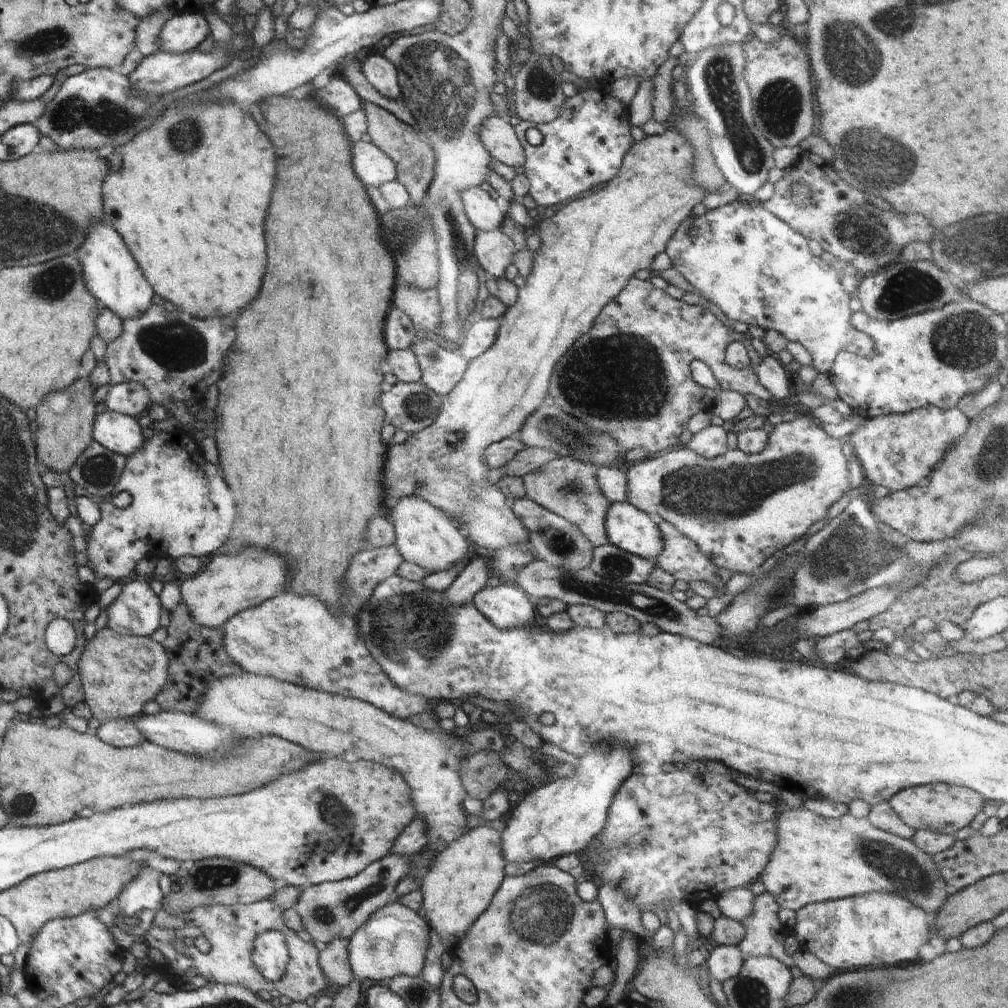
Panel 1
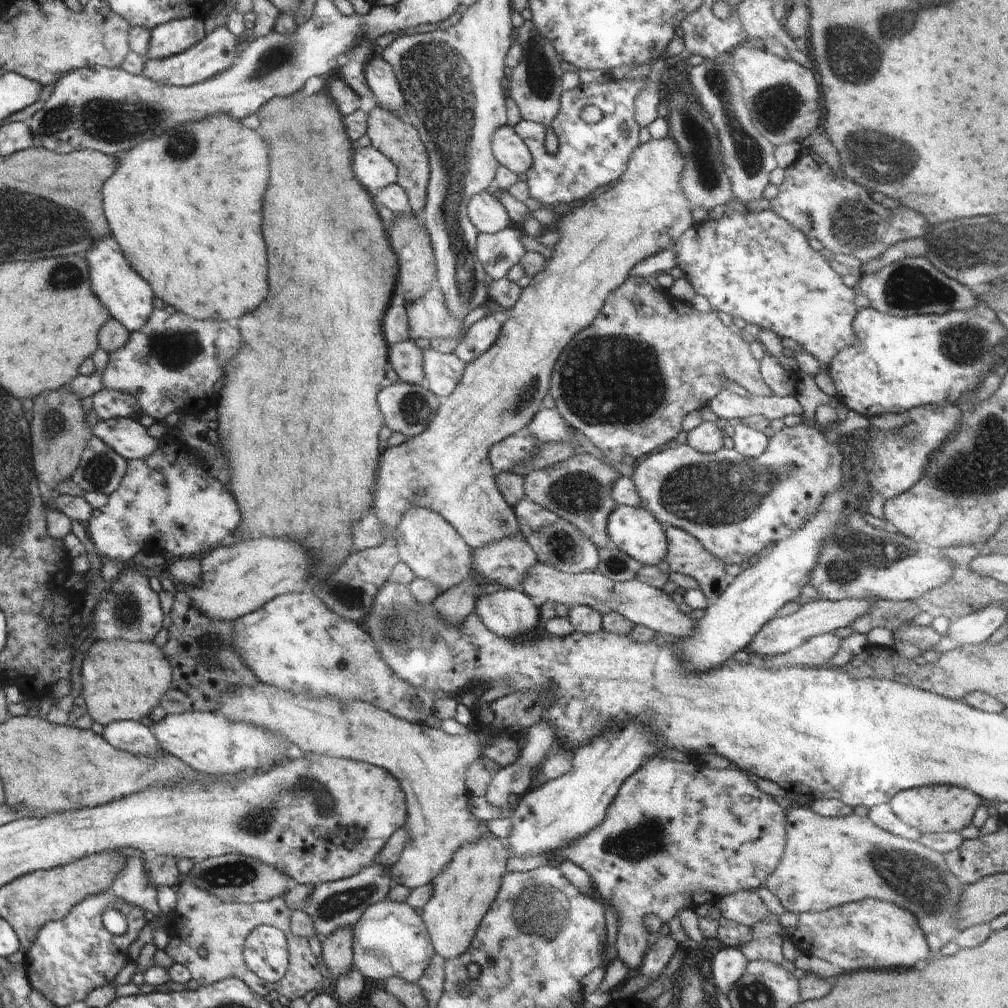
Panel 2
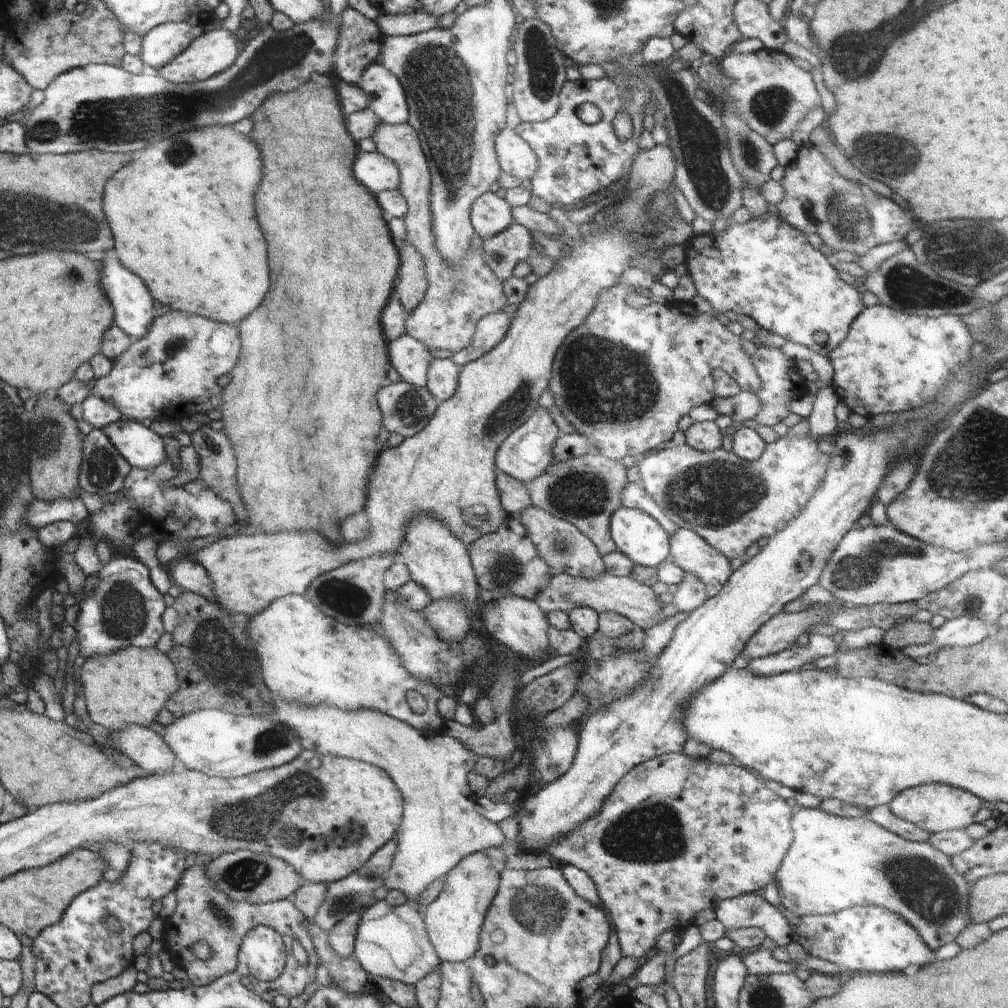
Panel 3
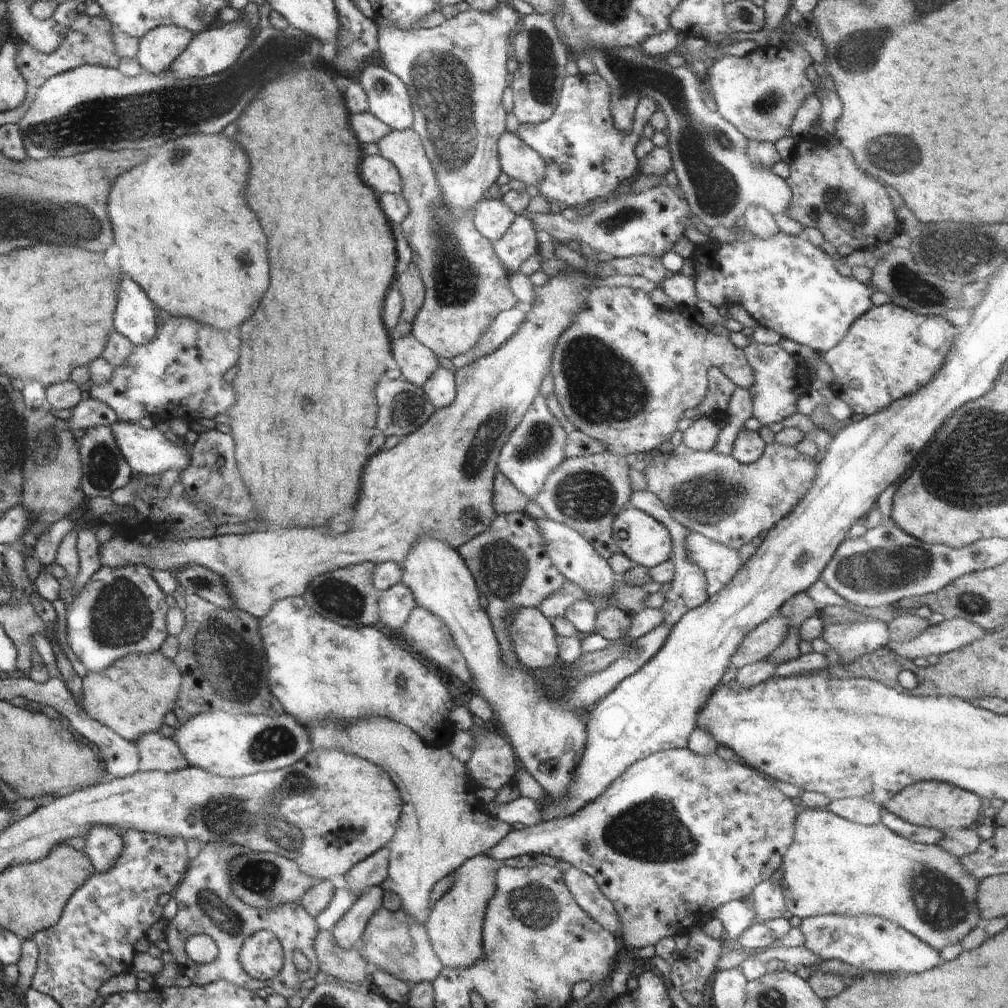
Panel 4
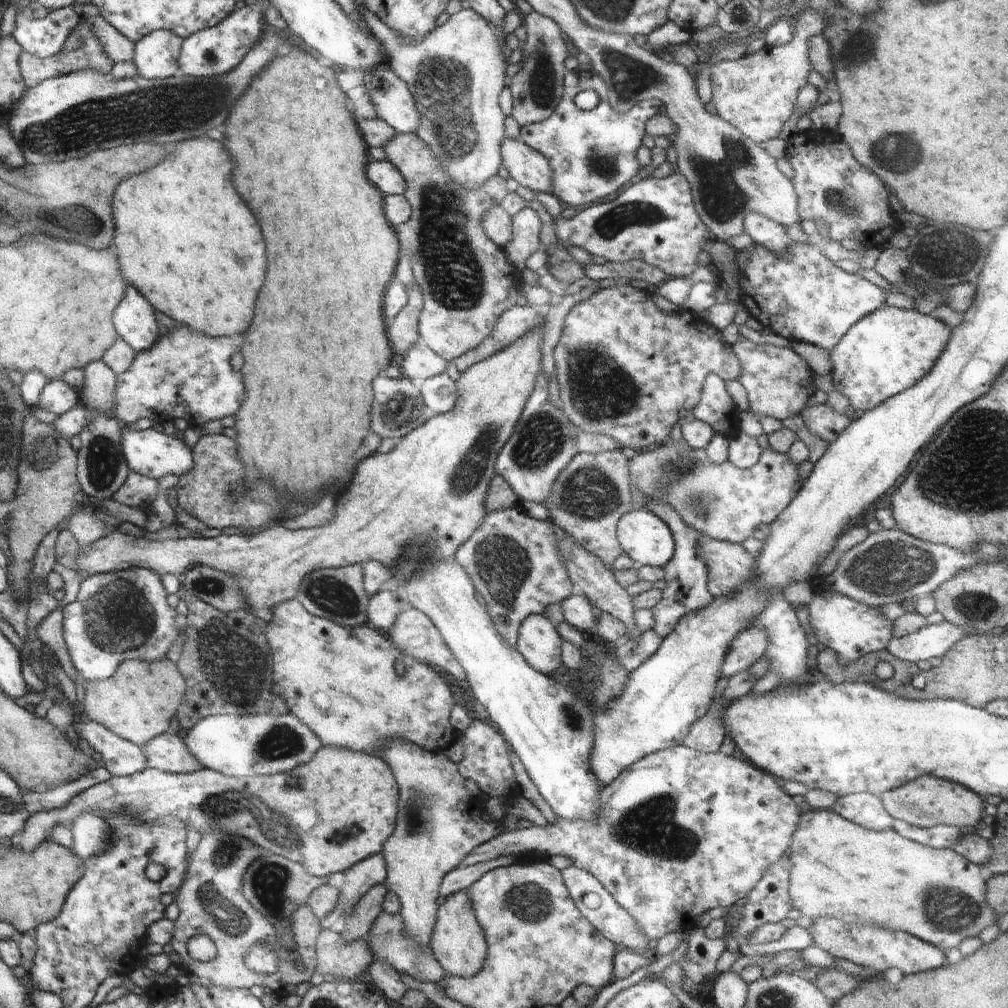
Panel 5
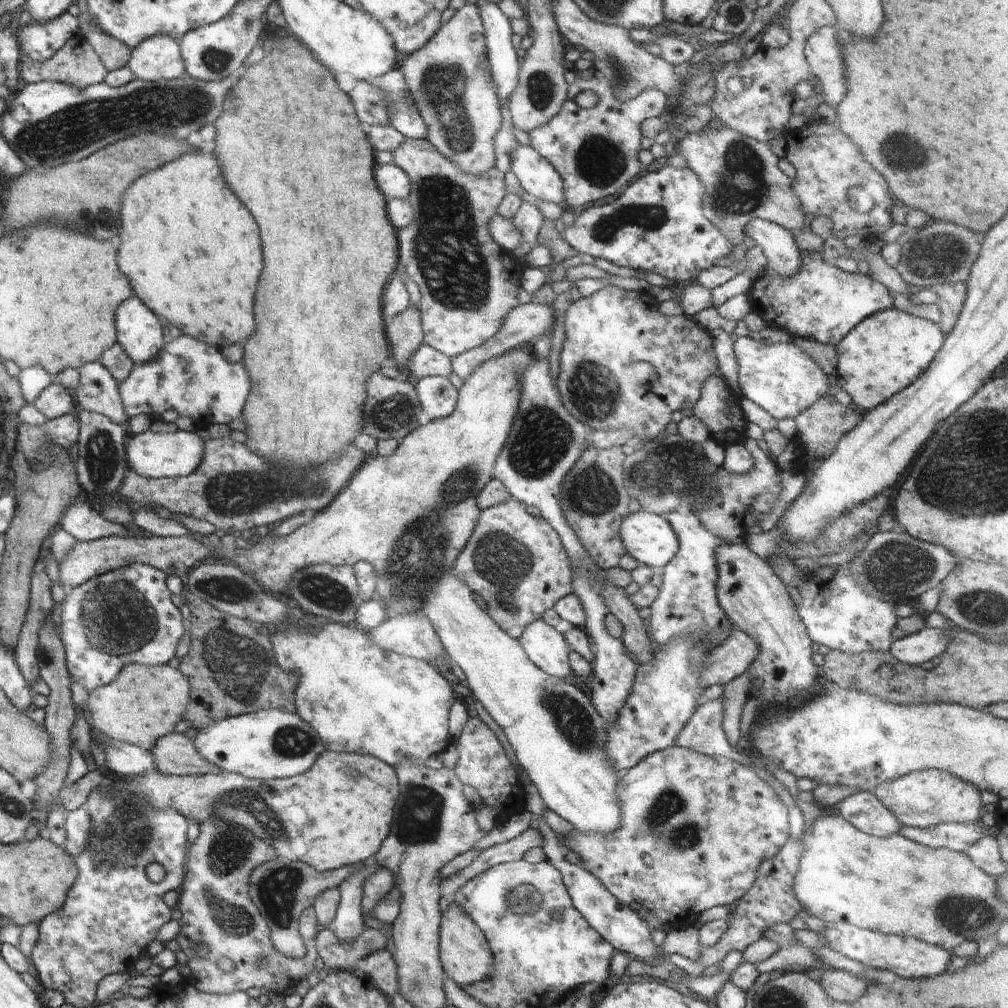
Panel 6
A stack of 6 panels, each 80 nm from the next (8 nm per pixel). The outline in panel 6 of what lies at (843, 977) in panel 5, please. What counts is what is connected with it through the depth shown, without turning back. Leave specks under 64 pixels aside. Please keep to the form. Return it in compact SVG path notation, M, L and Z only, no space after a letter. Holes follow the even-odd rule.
M825 968L819 983L827 995L841 1003L850 1004L866 990L866 982L862 978L840 969Z

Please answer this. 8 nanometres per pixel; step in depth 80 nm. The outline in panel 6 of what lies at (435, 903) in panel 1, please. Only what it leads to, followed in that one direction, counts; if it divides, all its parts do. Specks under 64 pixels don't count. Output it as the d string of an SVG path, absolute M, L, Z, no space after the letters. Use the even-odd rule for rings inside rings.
M450 903L443 912L439 930L439 959L446 976L458 986L481 986L492 982L495 975L493 952L480 927L458 905Z

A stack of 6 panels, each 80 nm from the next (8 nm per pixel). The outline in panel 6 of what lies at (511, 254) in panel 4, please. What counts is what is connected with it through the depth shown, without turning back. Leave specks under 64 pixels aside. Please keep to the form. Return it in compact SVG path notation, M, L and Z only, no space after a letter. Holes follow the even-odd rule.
M523 201L517 213L513 216L512 221L514 226L520 231L523 243L519 250L516 249L512 253L520 258L522 263L529 250L538 244L536 238L540 228L542 228L544 219L540 209L534 203L529 203L528 201Z

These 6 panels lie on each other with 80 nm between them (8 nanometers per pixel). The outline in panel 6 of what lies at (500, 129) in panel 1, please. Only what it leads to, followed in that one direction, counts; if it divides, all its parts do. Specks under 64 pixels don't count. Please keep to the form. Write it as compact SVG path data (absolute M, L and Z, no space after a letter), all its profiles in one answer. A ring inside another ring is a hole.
M518 143L511 152L510 171L529 195L564 205L561 176L535 148Z

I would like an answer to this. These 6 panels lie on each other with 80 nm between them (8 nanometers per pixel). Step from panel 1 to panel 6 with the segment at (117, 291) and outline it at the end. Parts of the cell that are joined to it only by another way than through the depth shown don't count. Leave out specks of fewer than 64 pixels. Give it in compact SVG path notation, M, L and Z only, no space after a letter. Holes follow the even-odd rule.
M136 296L116 312L116 328L118 343L128 352L133 364L148 362L159 355L167 338L162 334L160 320Z

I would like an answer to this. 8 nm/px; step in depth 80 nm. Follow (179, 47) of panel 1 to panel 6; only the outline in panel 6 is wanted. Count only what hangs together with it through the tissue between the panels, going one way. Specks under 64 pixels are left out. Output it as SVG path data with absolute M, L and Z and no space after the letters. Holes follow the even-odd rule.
M156 35L151 39L146 39L138 47L134 47L127 65L133 70L135 78L152 82L162 79L174 80L185 72L179 44L171 36L166 35Z

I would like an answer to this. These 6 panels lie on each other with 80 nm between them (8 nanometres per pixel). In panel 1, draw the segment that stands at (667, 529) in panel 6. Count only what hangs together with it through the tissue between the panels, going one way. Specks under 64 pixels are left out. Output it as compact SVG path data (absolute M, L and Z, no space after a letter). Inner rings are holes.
M628 501L611 503L605 516L609 542L654 562L664 548L657 520Z

